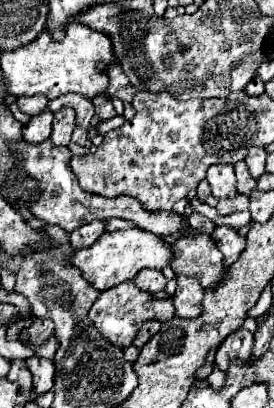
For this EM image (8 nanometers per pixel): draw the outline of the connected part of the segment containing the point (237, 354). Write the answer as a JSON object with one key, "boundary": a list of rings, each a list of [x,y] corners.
{"boundary":[[[238,328],[232,334],[228,334],[228,338],[224,338],[224,342],[218,346],[216,364],[222,370],[228,370],[228,362],[232,358],[240,358],[240,360],[248,358],[252,352],[252,346],[254,346],[254,334],[244,328]]]}

